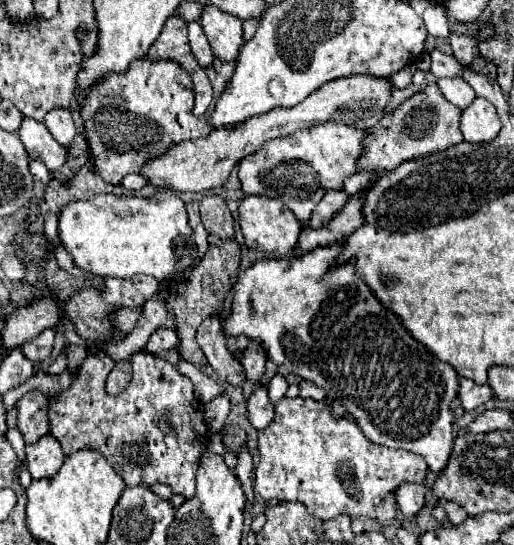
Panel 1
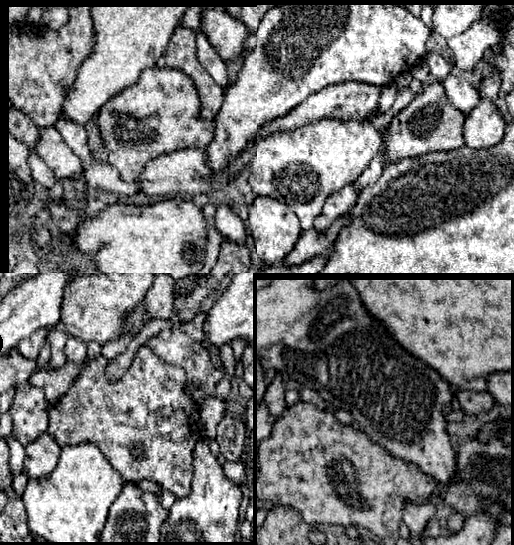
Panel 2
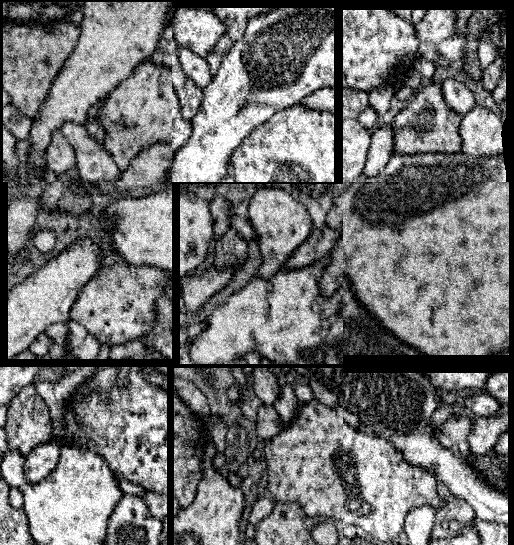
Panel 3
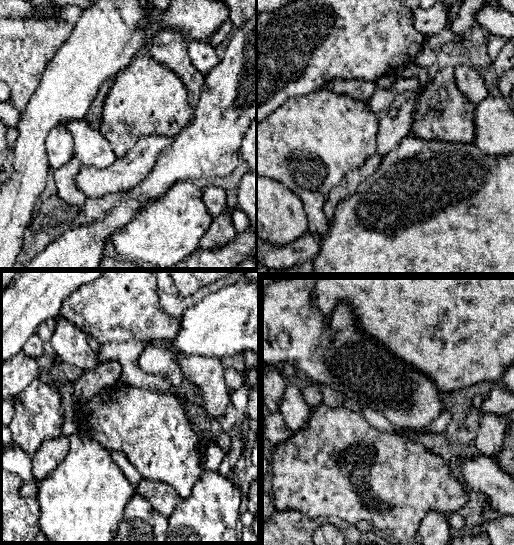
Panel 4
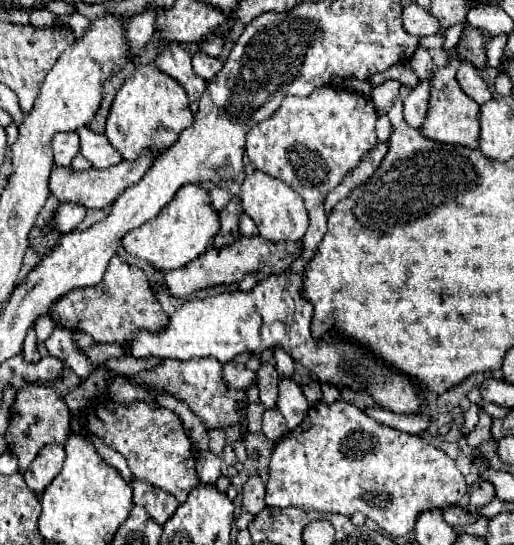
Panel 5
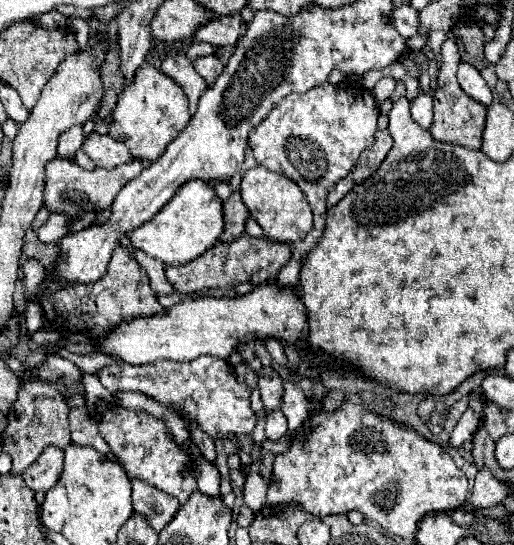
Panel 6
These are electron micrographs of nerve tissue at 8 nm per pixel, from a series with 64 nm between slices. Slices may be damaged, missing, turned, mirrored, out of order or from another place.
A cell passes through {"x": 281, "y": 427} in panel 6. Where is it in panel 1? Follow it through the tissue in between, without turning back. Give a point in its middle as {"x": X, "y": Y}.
{"x": 261, "y": 411}

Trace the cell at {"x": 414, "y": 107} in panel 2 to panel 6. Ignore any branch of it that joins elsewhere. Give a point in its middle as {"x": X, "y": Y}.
{"x": 458, "y": 120}

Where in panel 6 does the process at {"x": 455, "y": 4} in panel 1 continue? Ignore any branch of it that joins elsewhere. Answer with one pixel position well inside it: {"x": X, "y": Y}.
{"x": 405, "y": 19}

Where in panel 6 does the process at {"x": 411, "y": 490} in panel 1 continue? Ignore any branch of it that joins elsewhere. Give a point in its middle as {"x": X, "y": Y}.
{"x": 438, "y": 534}

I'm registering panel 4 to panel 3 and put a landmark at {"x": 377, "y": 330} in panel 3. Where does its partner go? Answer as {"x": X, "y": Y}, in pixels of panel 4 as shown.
{"x": 388, "y": 346}

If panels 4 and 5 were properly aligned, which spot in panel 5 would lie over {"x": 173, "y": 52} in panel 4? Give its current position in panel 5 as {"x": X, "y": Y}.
{"x": 176, "y": 58}

